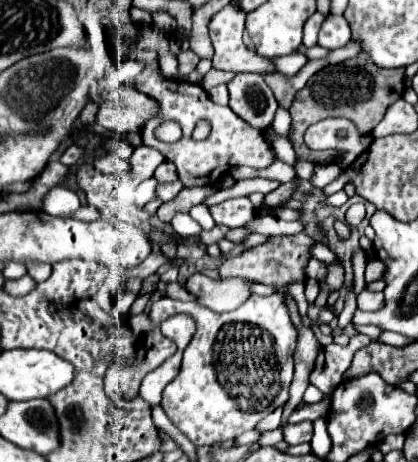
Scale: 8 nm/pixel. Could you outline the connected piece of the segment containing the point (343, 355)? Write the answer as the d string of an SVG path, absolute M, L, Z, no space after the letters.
M356 334L350 338L348 346L338 346L338 344L322 346L318 352L316 368L309 377L310 384L320 388L324 394L334 390L342 382L344 372L350 368L350 362L352 362L352 356L356 354L356 350L368 346L370 342L372 340L368 336Z

